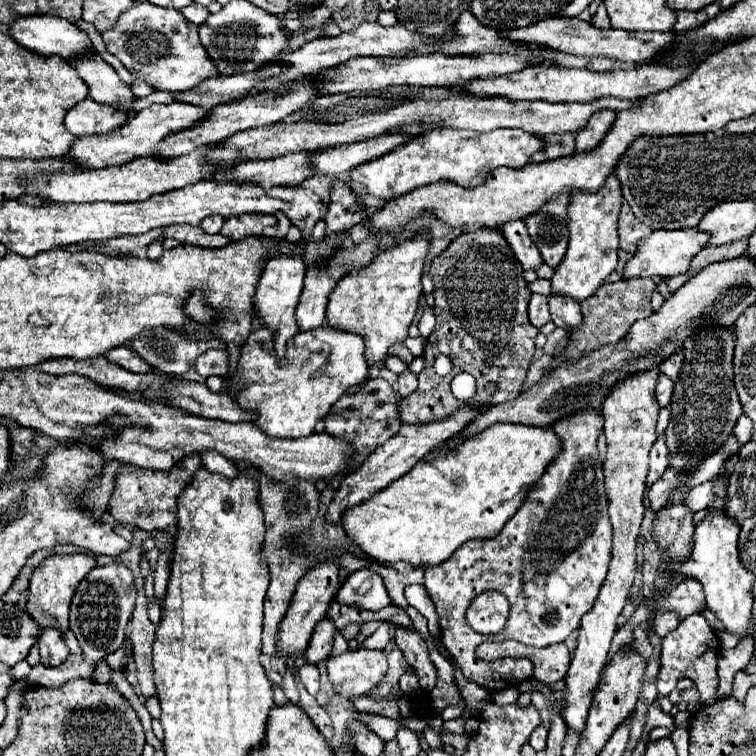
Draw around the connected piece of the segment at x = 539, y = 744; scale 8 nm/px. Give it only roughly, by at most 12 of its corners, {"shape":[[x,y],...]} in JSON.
{"shape":[[543,725],[531,733],[529,745],[535,751],[545,749],[547,729]]}

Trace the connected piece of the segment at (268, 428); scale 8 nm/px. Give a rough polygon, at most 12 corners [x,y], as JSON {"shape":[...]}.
{"shape":[[255,327],[227,389],[269,437],[309,437],[369,377],[363,339]]}

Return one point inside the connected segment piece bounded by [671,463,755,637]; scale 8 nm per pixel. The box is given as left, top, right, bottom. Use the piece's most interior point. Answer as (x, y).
(715, 560)

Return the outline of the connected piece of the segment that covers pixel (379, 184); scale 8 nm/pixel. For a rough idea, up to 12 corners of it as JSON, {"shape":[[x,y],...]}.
{"shape":[[433,129],[353,169],[387,201],[451,181],[471,189],[525,167],[521,129]]}

